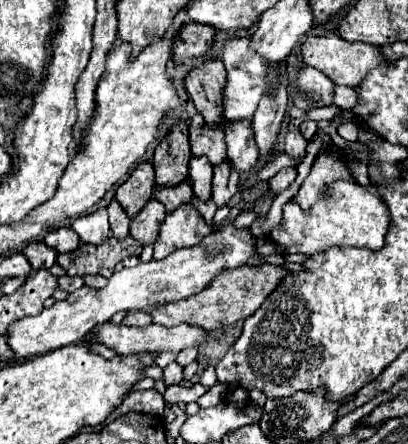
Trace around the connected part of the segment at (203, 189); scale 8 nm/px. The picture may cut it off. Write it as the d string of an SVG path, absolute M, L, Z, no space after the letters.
M204 156L190 160L190 182L194 196L202 202L208 202L212 186L212 164Z

